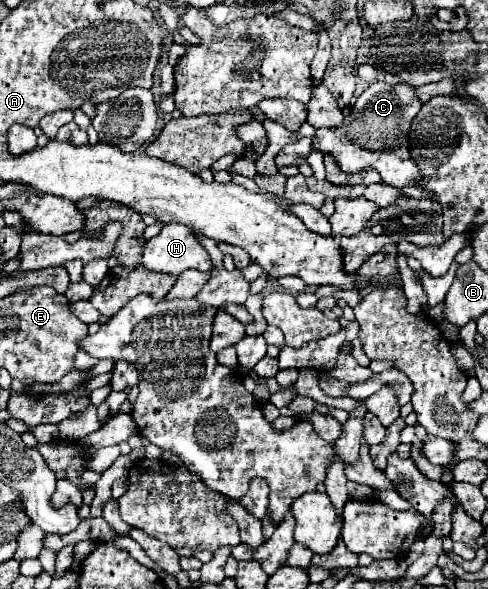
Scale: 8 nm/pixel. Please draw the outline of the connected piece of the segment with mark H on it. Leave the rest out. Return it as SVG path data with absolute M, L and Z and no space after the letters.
M163 225L161 233L145 241L143 267L179 275L185 269L211 271L211 259L193 231L185 225Z

